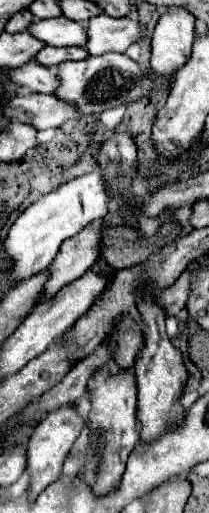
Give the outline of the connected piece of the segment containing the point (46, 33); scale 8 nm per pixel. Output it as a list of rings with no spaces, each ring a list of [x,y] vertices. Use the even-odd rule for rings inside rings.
[[[66,16],[48,18],[48,20],[36,20],[28,30],[32,32],[32,36],[46,42],[48,46],[84,46],[86,40],[88,40],[88,28],[84,24],[80,24],[80,22],[66,20]]]

